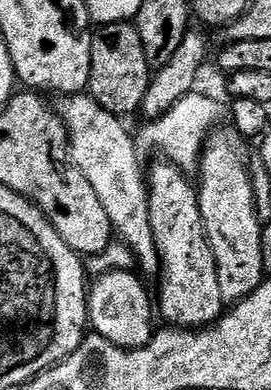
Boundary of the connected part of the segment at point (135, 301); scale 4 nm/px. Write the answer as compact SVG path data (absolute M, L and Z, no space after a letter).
M132 270L105 272L97 275L95 280L96 285L91 285L88 294L91 331L106 338L106 342L114 342L114 346L123 348L141 348L151 342L154 335L154 300L148 297L148 288L143 284L145 281Z

